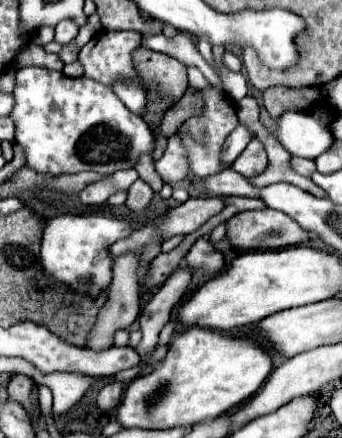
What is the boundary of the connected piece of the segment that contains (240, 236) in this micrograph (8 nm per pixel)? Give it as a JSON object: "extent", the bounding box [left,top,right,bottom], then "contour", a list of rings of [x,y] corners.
{"extent":[226,210,314,250],"contour":[[[254,210],[254,212],[248,212],[250,216],[232,216],[228,222],[226,222],[226,238],[232,242],[234,248],[240,248],[240,250],[278,250],[278,248],[286,248],[286,246],[296,246],[296,244],[302,244],[302,242],[308,242],[314,236],[314,232],[306,232],[304,228],[298,226],[296,220],[290,220],[288,216],[284,216],[282,212],[278,210]]]}

